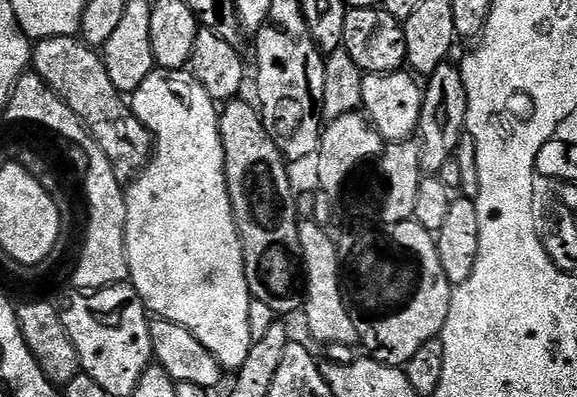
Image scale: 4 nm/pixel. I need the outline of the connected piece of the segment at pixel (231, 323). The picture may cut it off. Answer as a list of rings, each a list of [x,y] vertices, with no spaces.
[[[169,69],[160,76],[164,77],[151,75],[143,79],[141,85],[130,94],[132,114],[140,120],[141,125],[144,126],[151,136],[152,133],[156,136],[156,154],[153,155],[152,162],[144,170],[142,170],[143,168],[139,170],[139,173],[141,172],[140,178],[132,186],[130,184],[127,186],[124,195],[124,202],[126,203],[124,246],[128,256],[128,276],[130,283],[136,288],[140,298],[144,300],[149,314],[170,323],[178,323],[182,327],[186,327],[186,331],[190,331],[190,335],[194,335],[194,339],[198,339],[198,343],[202,343],[202,347],[206,347],[206,351],[210,351],[214,355],[214,359],[218,359],[221,370],[228,371],[228,369],[232,369],[231,371],[239,371],[252,351],[253,339],[250,335],[250,323],[248,320],[250,319],[250,303],[254,298],[246,279],[240,232],[236,226],[234,211],[232,210],[230,195],[228,194],[226,171],[224,170],[224,148],[220,138],[218,105],[217,102],[212,100],[212,96],[208,94],[206,87],[202,87],[202,83],[198,83],[198,79],[191,71]]]

